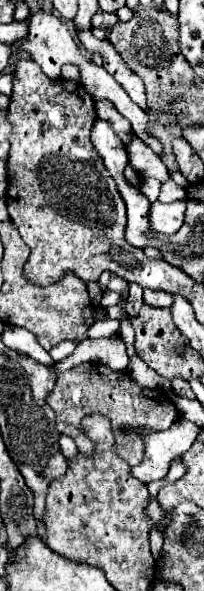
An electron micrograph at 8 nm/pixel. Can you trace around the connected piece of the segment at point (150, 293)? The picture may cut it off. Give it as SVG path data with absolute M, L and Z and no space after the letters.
M144 290L144 304L152 306L152 308L170 308L174 296L162 290Z

